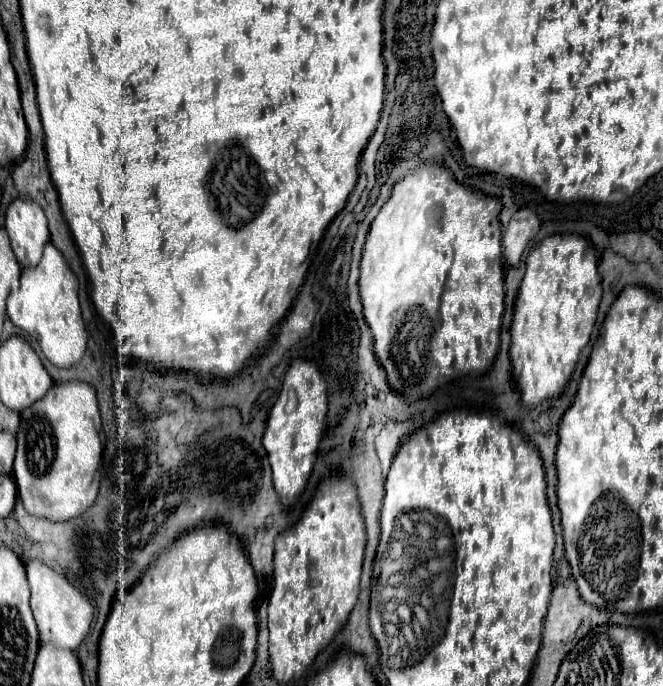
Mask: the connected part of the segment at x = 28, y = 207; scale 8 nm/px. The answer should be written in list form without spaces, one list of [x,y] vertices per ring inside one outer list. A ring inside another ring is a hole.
[[[13,200],[5,212],[5,230],[21,266],[33,266],[41,260],[43,246],[49,240],[49,228],[45,212],[35,200]]]

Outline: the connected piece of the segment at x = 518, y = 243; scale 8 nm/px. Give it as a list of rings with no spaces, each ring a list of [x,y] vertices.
[[[521,208],[513,214],[513,218],[509,220],[509,226],[503,234],[503,252],[505,252],[505,260],[511,266],[519,264],[527,242],[537,232],[539,232],[539,218],[537,218],[535,212]]]

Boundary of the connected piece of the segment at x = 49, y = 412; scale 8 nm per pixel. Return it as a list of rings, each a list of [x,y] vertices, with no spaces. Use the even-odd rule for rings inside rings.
[[[55,384],[41,400],[21,412],[13,478],[29,514],[47,520],[71,520],[85,514],[99,496],[99,486],[93,486],[93,478],[101,458],[103,424],[97,392],[91,384]]]

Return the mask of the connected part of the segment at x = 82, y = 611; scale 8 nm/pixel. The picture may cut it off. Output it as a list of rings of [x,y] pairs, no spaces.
[[[39,558],[27,564],[27,580],[31,586],[31,608],[37,620],[41,644],[53,642],[57,646],[77,650],[77,646],[81,644],[93,622],[91,600],[85,594],[81,594],[63,574],[59,574]]]

